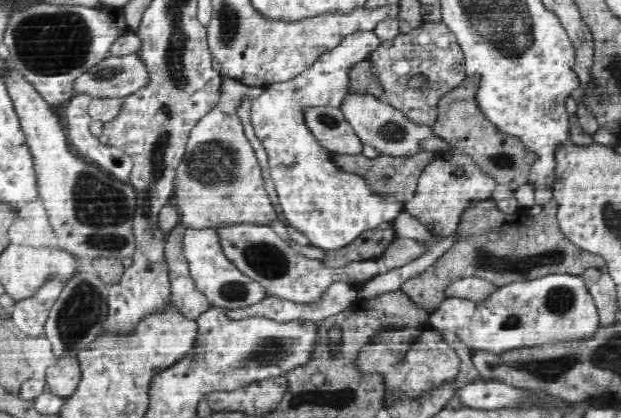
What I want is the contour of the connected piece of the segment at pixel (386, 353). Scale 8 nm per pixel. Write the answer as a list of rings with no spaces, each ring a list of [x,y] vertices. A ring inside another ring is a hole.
[[[428,324],[417,327],[387,327],[373,340],[363,345],[355,367],[363,376],[380,374],[383,377],[386,392],[406,392],[408,396],[425,394],[446,381],[457,378],[461,370],[461,358],[442,338],[441,332]]]

